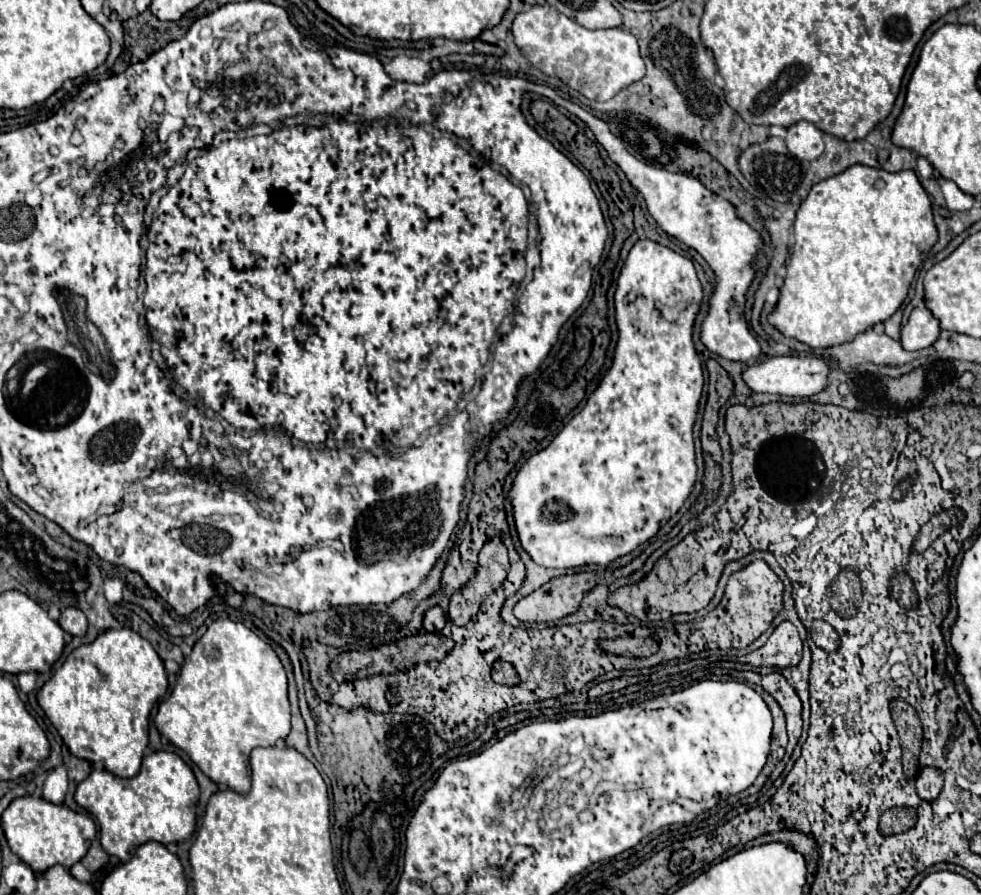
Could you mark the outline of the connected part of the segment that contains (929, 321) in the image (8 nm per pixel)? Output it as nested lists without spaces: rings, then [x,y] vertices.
[[[916,307],[908,319],[908,323],[902,327],[900,333],[900,345],[906,351],[918,351],[924,347],[930,347],[940,335],[938,321],[928,313],[926,307]]]

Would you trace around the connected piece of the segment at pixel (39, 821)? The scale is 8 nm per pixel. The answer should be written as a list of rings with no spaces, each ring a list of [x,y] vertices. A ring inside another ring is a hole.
[[[30,795],[18,797],[8,805],[8,809],[2,813],[2,829],[12,853],[16,853],[34,873],[44,873],[52,865],[70,869],[86,855],[92,839],[96,837],[96,825],[88,815]]]

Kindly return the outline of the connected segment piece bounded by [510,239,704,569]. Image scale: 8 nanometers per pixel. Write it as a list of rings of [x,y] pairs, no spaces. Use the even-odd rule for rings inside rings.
[[[640,239],[634,243],[630,249],[624,267],[620,271],[618,283],[616,283],[616,293],[614,293],[614,307],[616,307],[616,325],[618,325],[618,343],[614,349],[612,357],[612,367],[608,373],[600,379],[598,387],[590,393],[586,399],[584,409],[574,415],[564,429],[550,441],[550,445],[534,455],[530,455],[524,465],[520,467],[512,487],[510,487],[510,503],[512,503],[512,515],[518,531],[520,545],[524,551],[532,557],[536,565],[542,567],[556,567],[556,569],[572,569],[572,567],[582,567],[582,565],[606,565],[614,561],[620,555],[626,555],[634,551],[640,543],[650,539],[662,525],[662,521],[668,521],[686,501],[686,497],[692,491],[694,479],[696,479],[696,463],[694,463],[694,437],[692,437],[692,425],[696,419],[698,411],[698,401],[702,395],[702,367],[692,343],[692,325],[694,317],[700,309],[702,301],[702,287],[696,277],[696,269],[688,257],[678,255],[676,251],[658,245],[650,239]]]

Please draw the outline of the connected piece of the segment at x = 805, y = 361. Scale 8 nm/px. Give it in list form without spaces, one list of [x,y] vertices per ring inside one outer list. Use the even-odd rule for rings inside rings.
[[[768,357],[764,361],[750,361],[742,371],[742,379],[756,393],[810,397],[824,389],[828,379],[828,365],[818,357]]]

